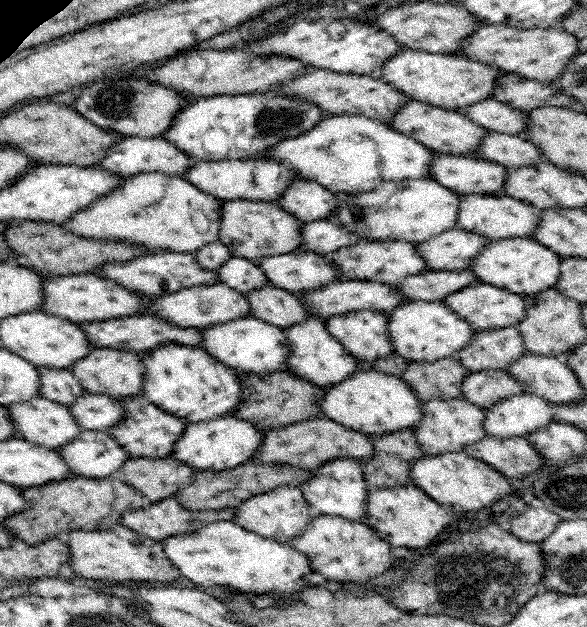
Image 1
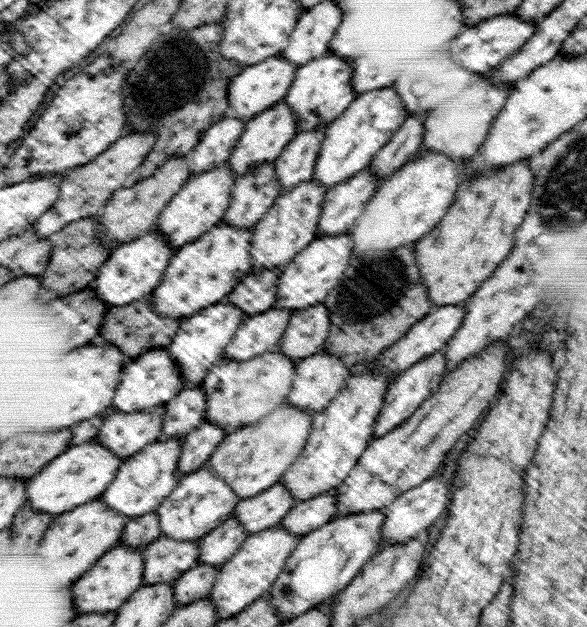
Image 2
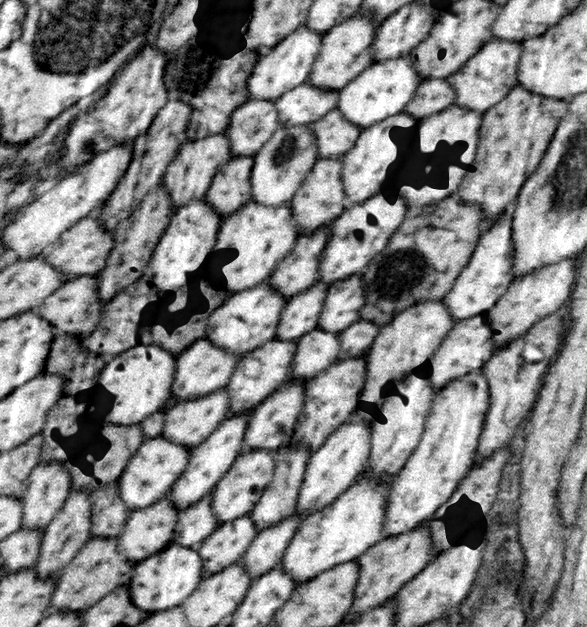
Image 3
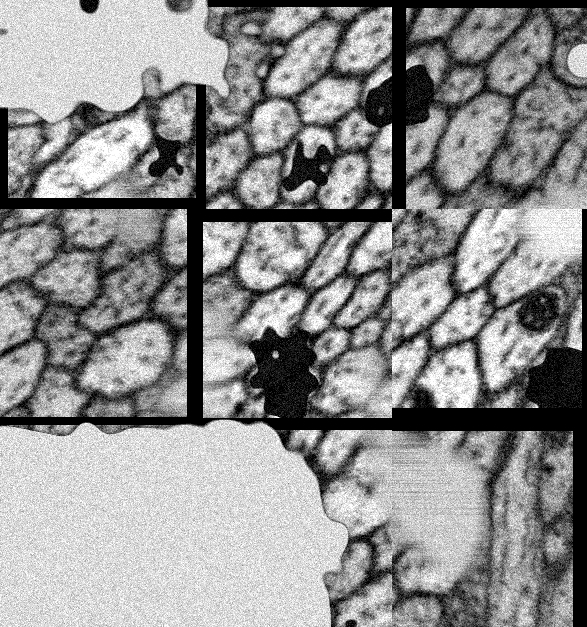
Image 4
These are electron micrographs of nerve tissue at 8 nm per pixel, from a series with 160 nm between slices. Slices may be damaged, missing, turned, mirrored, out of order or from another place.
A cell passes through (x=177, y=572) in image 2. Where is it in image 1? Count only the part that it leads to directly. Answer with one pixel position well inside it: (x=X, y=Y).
(x=456, y=248)

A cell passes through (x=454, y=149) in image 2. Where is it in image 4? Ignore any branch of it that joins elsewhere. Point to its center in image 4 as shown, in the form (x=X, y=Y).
(x=516, y=64)

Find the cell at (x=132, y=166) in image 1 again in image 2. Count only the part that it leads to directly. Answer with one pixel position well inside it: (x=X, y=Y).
(x=414, y=386)

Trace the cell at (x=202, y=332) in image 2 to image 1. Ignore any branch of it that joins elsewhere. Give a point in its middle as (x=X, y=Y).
(x=249, y=345)

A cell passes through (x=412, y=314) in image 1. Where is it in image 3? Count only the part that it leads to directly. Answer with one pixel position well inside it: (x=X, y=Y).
(x=158, y=463)

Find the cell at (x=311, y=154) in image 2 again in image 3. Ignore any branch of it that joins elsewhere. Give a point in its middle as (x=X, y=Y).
(x=334, y=136)

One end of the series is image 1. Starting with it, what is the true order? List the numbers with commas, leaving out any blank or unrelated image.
1, 4, 3, 2

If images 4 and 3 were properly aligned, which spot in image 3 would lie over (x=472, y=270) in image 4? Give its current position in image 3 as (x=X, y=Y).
(x=483, y=278)

